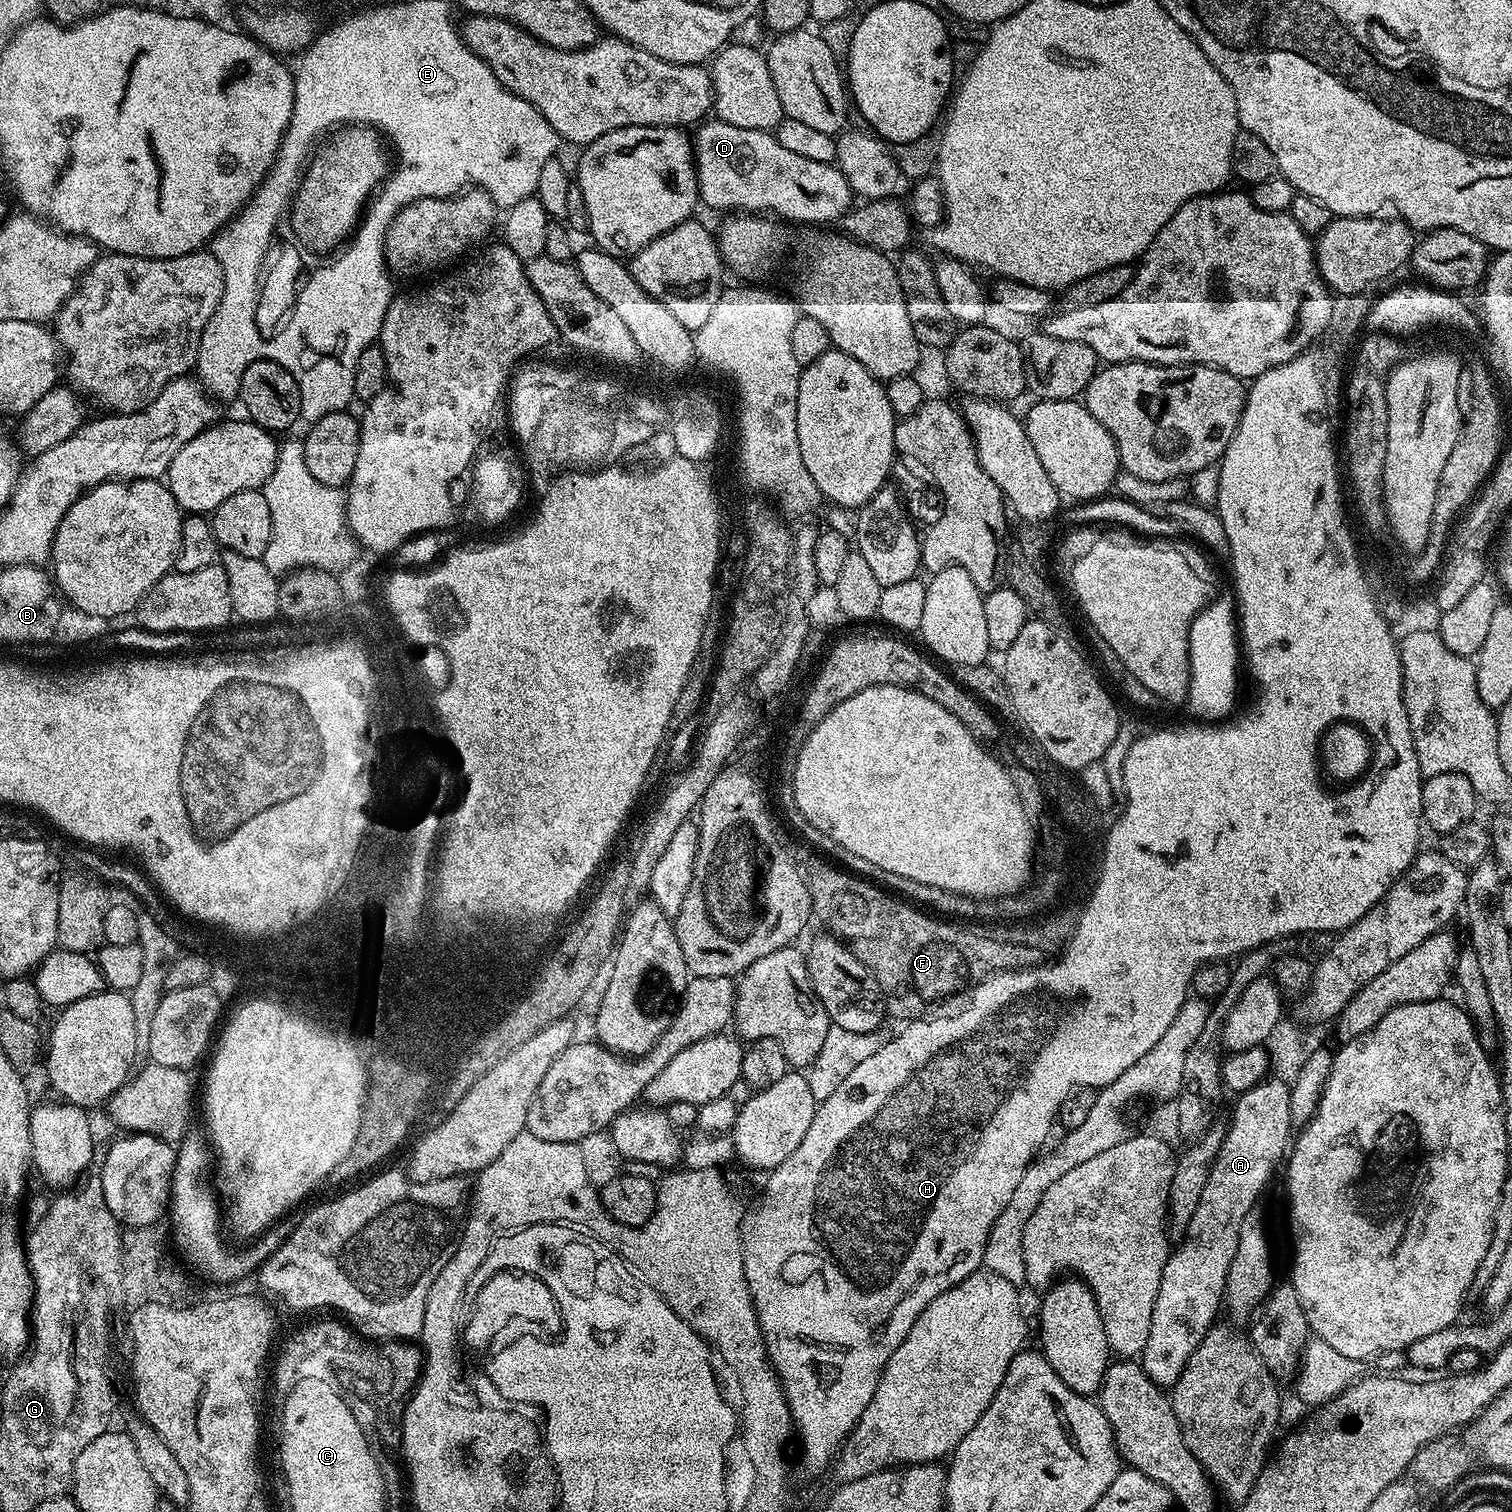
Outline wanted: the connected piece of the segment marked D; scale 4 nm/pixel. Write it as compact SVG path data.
M712 118L701 123L695 132L696 181L703 207L705 204L708 208L717 208L723 214L771 214L781 221L797 225L832 224L835 220L837 223L843 221L844 215L853 207L854 193L850 182L846 182L835 163L810 162L810 158L801 158L786 150L786 146L782 146L771 131L742 130L742 126L730 126Z

